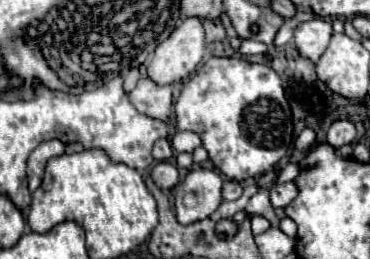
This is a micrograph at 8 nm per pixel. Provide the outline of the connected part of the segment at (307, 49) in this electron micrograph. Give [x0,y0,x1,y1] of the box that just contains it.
[295,18,333,62]

